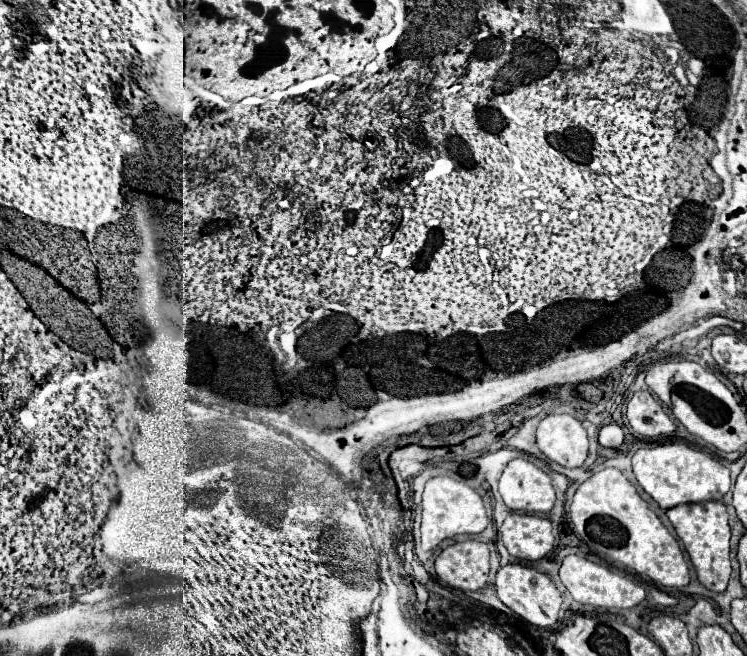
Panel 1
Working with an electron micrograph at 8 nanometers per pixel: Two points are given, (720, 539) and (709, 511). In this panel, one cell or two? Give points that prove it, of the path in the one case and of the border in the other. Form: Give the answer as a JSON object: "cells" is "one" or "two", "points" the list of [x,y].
{"cells":"one","points":[[714,538]]}

